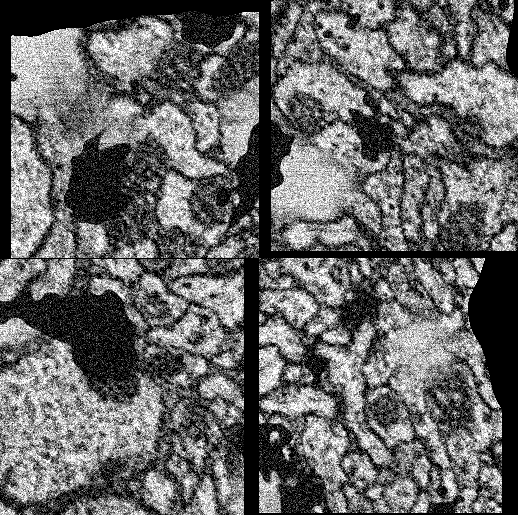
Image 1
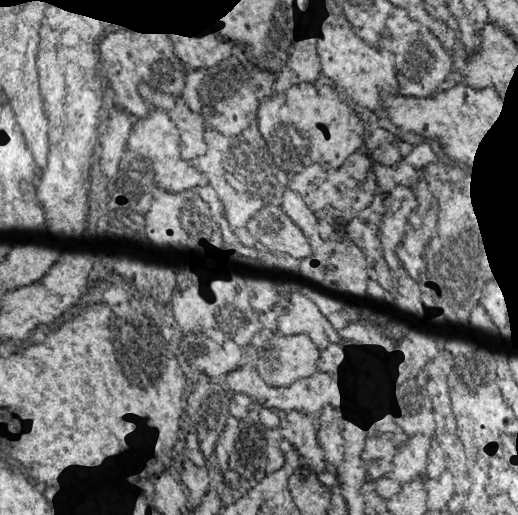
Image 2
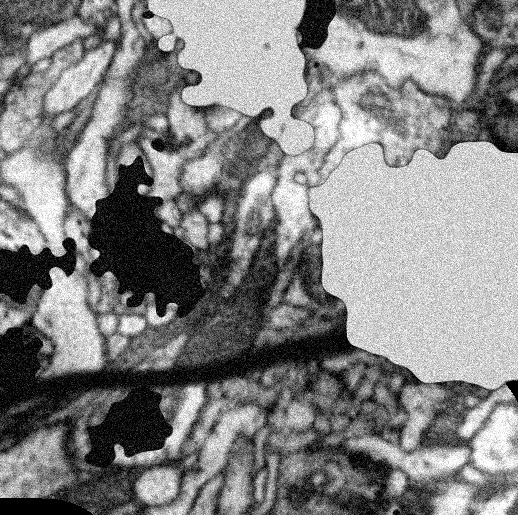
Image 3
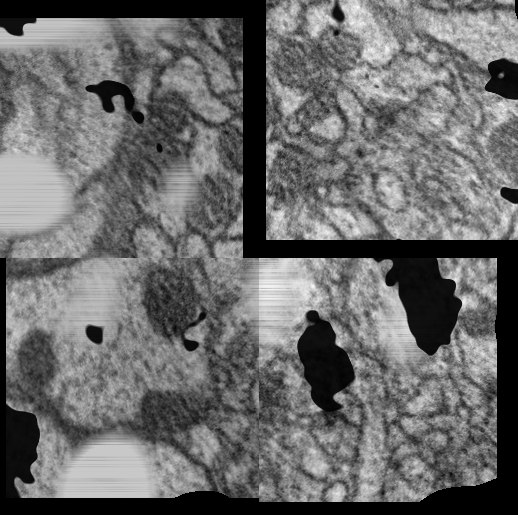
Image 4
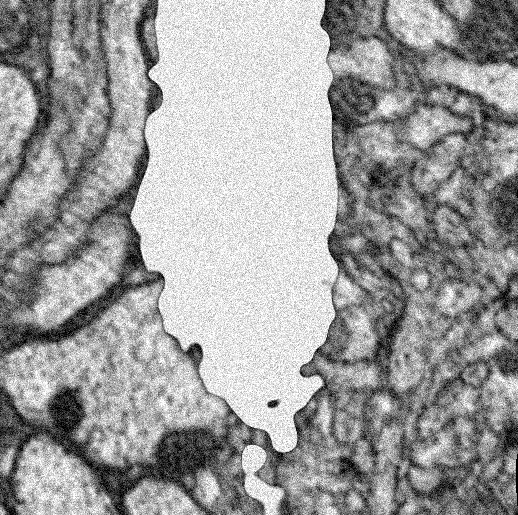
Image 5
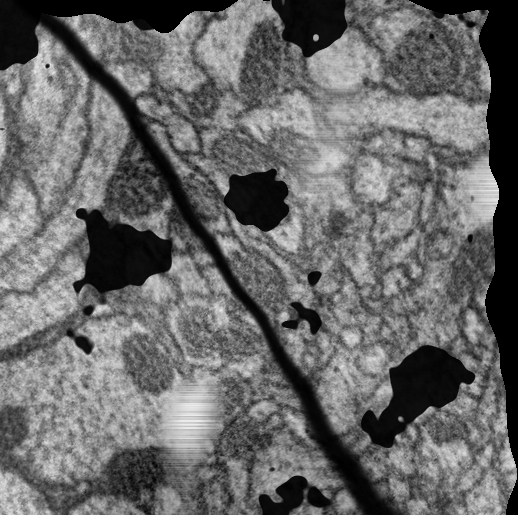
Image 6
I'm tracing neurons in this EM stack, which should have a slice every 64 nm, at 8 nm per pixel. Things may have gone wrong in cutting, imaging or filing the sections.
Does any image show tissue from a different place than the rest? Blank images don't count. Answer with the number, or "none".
3

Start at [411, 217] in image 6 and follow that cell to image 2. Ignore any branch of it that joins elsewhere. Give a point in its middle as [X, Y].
[400, 202]

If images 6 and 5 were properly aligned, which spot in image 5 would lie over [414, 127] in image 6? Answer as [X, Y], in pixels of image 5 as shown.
[469, 87]

